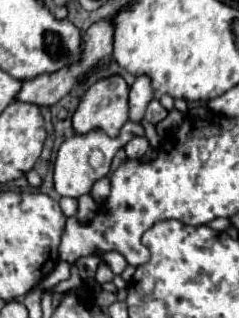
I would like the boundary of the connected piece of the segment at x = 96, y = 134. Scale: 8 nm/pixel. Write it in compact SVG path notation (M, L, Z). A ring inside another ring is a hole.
M127 121L127 123L121 127L121 131L119 131L117 137L109 137L109 135L105 135L101 129L95 129L95 131L89 131L89 133L85 133L85 135L73 135L73 137L69 137L67 141L63 141L63 145L61 145L59 151L57 151L57 161L55 161L55 175L53 175L55 191L57 191L59 195L75 197L75 199L81 197L81 195L85 195L85 193L89 193L91 187L93 187L93 183L109 173L109 165L111 165L113 155L115 155L131 137L135 137L135 135L145 135L145 133L143 133L143 127L141 127L139 123ZM93 151L101 151L101 155L103 155L103 165L97 165L95 169L93 169L91 163L89 163L89 155L91 155Z

